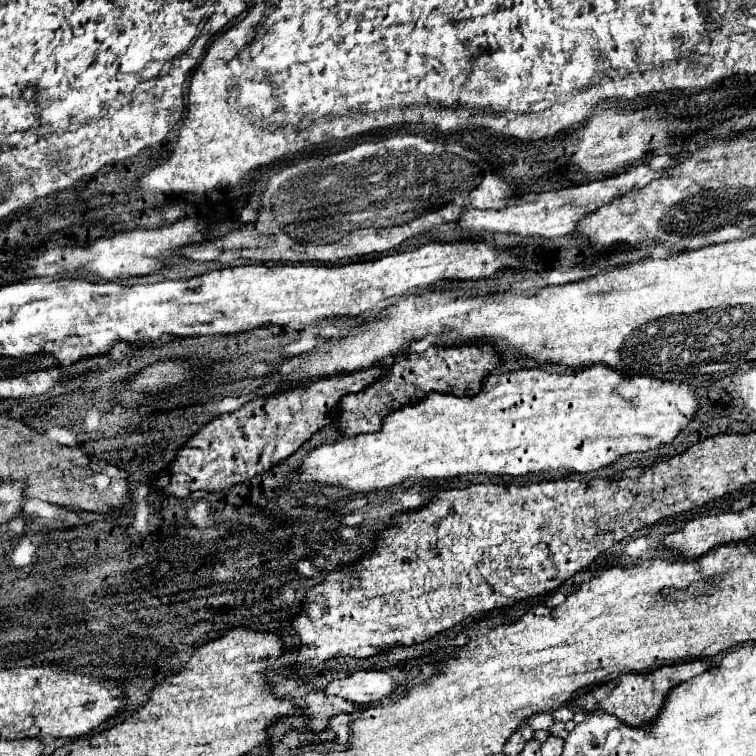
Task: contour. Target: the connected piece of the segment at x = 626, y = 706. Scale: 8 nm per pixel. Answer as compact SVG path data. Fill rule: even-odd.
M684 661L684 663L676 663L676 665L664 665L664 667L658 667L648 673L624 673L624 675L618 675L616 679L602 683L602 685L590 689L588 693L580 695L576 699L576 705L584 711L594 711L598 707L606 713L616 713L616 717L620 721L624 721L626 725L638 727L656 717L670 687L678 685L680 681L692 679L698 673L704 673L708 669L710 669L710 663L706 663L706 661Z

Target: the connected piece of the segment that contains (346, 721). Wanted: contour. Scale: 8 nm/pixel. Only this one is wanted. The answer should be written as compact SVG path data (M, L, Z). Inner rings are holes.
M340 713L330 720L329 729L331 729L338 739L338 742L345 743L350 738L350 724L353 714Z

